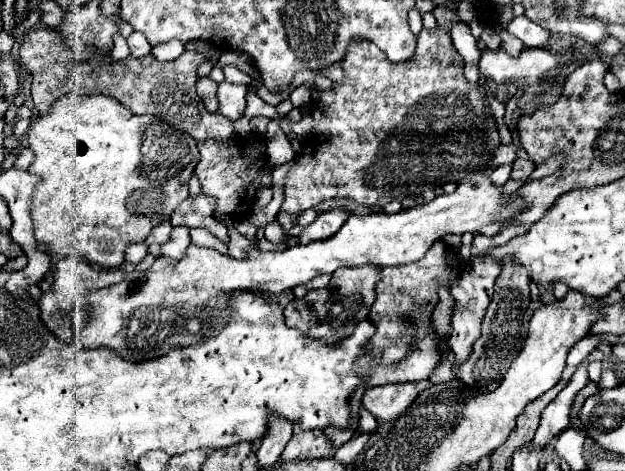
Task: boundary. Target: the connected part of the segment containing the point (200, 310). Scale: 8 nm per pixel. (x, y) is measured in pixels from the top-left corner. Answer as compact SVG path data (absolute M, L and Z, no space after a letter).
M473 176L469 182L459 184L453 194L441 194L429 204L417 204L415 208L401 210L399 214L369 214L369 216L349 216L349 220L343 224L343 228L331 236L329 240L317 240L307 246L291 246L281 252L259 252L255 246L249 248L249 258L245 260L233 260L225 254L213 250L213 248L201 248L191 244L181 260L159 256L145 272L133 270L125 274L125 278L119 284L113 284L109 288L93 290L87 294L87 300L91 304L91 318L87 324L75 326L75 340L79 340L85 348L101 348L109 346L117 354L121 354L125 360L131 362L143 362L153 360L163 354L167 354L173 346L189 346L195 342L205 340L207 336L215 336L229 318L227 298L233 292L249 290L249 292L261 292L261 294L281 294L285 290L295 288L297 284L307 284L319 274L331 274L341 266L399 266L409 264L413 260L419 260L425 256L425 252L431 248L435 240L441 240L447 234L463 236L465 232L479 234L479 228L497 220L507 220L509 216L515 216L523 210L523 204L515 194L503 194L499 186L495 186L489 176Z

